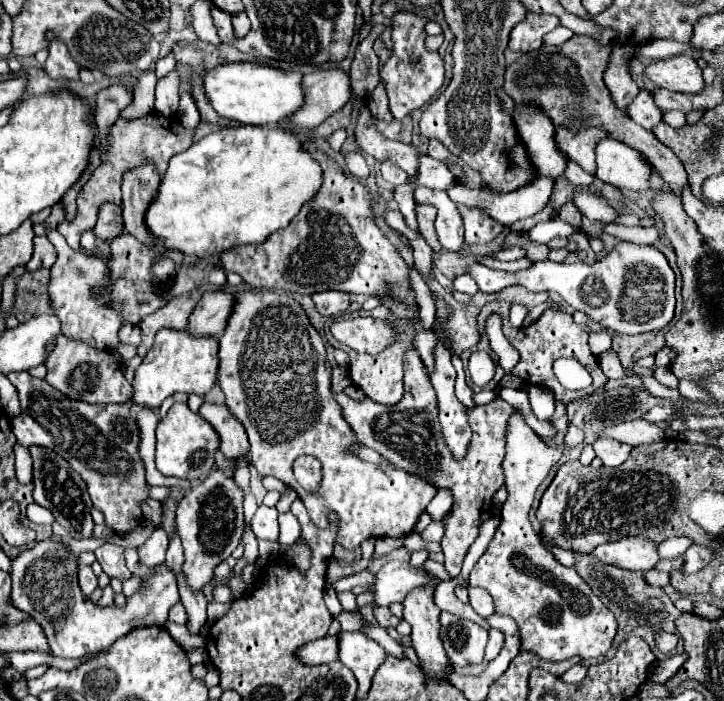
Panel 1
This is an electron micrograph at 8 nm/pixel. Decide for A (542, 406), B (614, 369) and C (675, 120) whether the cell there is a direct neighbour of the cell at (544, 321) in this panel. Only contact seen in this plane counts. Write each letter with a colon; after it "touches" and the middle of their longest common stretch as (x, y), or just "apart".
A: touches (545, 387)
B: touches (601, 368)
C: apart

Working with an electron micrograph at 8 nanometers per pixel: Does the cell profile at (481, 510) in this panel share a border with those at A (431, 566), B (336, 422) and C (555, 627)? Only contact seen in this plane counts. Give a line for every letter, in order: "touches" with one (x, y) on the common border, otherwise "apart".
A: touches (447, 571)
B: touches (413, 474)
C: touches (504, 446)

